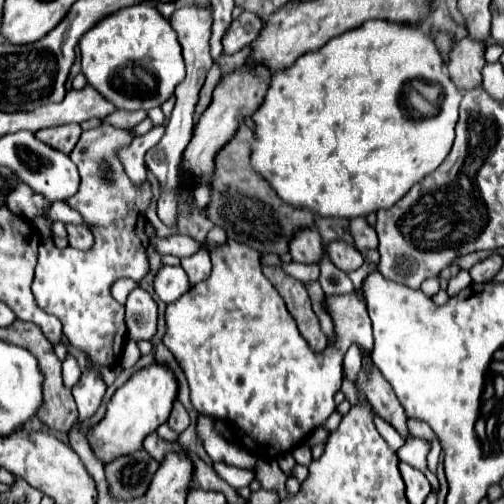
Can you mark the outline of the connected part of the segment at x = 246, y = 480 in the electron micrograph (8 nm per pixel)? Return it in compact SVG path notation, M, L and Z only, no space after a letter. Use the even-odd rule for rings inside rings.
M213 462L213 470L217 472L219 478L229 482L235 490L241 490L241 488L249 486L251 480L255 478L253 470L243 470L243 468L237 468L237 466L229 466L225 462Z

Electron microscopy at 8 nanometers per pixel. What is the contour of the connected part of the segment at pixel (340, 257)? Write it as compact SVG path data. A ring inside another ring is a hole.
M343 240L329 242L327 244L327 254L329 254L331 262L343 272L357 270L363 264L363 254L355 246L351 246L351 244L343 242Z

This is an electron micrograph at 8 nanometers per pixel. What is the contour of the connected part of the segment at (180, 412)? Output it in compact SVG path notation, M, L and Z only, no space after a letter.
M175 400L173 412L171 412L167 424L169 424L171 430L175 430L175 432L183 432L183 430L189 426L189 414L187 414L187 410L183 408L183 404L181 404L179 400Z

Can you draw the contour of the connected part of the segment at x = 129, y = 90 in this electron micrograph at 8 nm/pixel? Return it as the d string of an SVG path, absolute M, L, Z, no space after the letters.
M153 4L127 6L103 18L81 38L79 50L81 50L81 68L87 82L95 90L99 90L107 100L111 100L119 110L151 110L155 106L161 106L165 100L173 96L175 86L185 76L181 44L175 36L175 30Z

